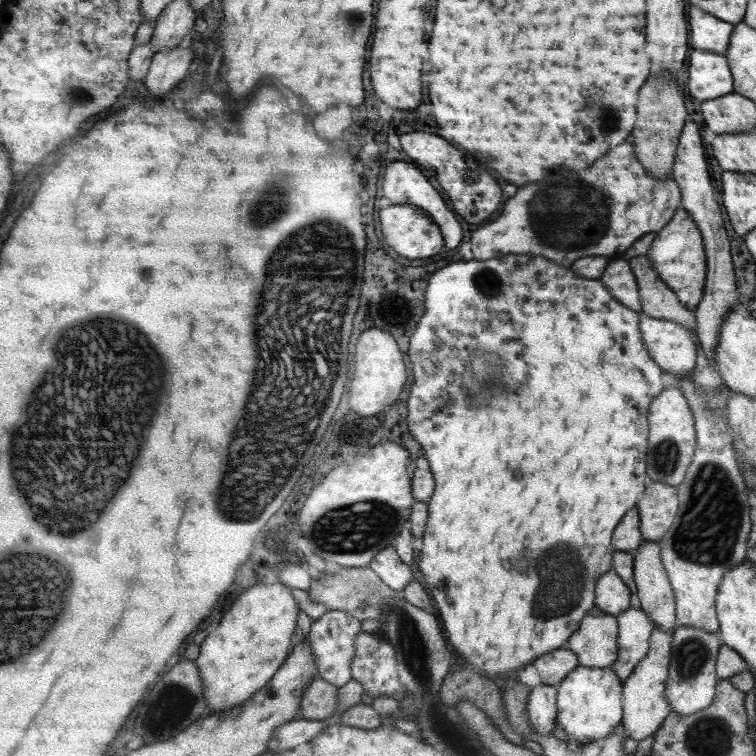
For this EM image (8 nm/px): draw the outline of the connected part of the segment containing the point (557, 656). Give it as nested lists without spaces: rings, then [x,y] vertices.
[[[565,647],[546,653],[536,659],[533,665],[537,668],[542,684],[558,687],[567,674],[572,673],[580,664],[575,651]]]

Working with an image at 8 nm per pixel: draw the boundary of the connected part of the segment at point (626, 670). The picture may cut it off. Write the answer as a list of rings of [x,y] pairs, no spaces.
[[[634,607],[620,613],[617,618],[619,652],[618,660],[611,669],[626,682],[635,672],[639,662],[650,652],[650,638],[656,626],[647,611]]]

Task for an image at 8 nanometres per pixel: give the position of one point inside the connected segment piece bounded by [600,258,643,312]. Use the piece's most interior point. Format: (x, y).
(620, 279)

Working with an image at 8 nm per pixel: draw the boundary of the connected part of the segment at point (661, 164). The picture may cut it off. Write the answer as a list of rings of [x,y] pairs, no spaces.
[[[652,75],[639,92],[638,120],[630,141],[634,144],[636,156],[643,167],[659,181],[663,181],[674,170],[679,138],[684,120],[689,116],[679,80],[680,78],[670,75]]]

